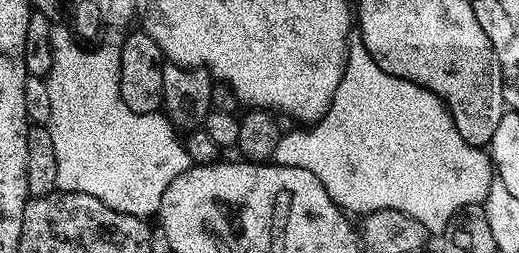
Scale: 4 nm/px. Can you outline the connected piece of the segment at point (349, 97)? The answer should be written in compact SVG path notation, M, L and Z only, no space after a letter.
M360 39L349 41L345 58L345 73L339 90L326 110L306 132L286 131L281 137L276 163L299 166L323 182L323 190L346 213L364 214L375 210L399 210L423 222L426 233L440 234L459 209L468 204L484 205L487 190L495 179L490 153L485 148L471 146L455 130L453 113L431 90L403 78L384 72L371 58Z

